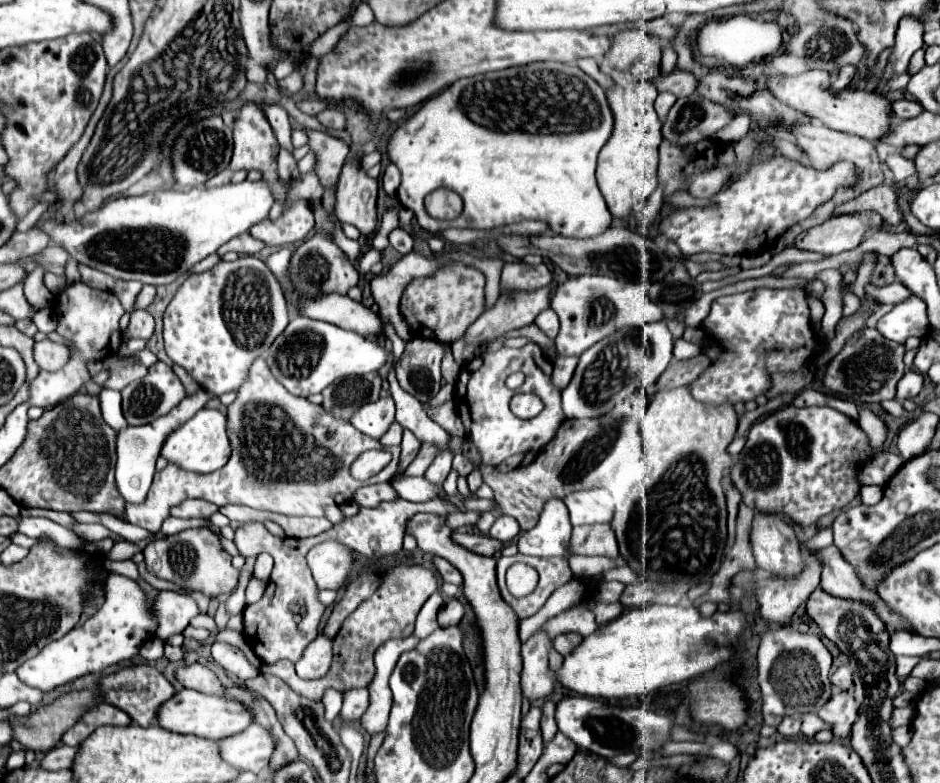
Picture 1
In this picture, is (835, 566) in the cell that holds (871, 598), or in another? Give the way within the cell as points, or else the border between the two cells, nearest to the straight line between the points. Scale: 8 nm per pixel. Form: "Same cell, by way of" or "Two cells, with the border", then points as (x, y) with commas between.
Same cell, by way of (868, 596)

